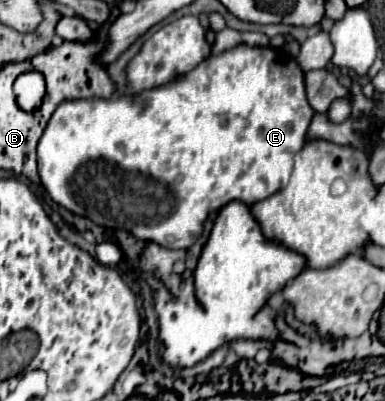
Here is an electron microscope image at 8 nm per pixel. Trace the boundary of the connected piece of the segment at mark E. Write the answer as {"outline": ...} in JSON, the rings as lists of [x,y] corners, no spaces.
{"outline":[[[238,45],[230,51],[224,51],[222,55],[208,57],[196,69],[176,79],[174,83],[144,91],[140,95],[122,95],[120,99],[72,99],[60,103],[38,141],[38,175],[42,177],[40,181],[48,195],[68,211],[82,215],[96,225],[108,229],[124,229],[138,239],[154,241],[168,249],[184,249],[202,235],[202,223],[206,221],[206,217],[216,213],[224,203],[242,201],[246,205],[252,205],[280,191],[280,187],[286,187],[294,163],[294,153],[300,151],[306,143],[306,131],[312,115],[314,111],[308,105],[304,91],[304,71],[298,67],[292,55],[288,55],[284,49]]]}

